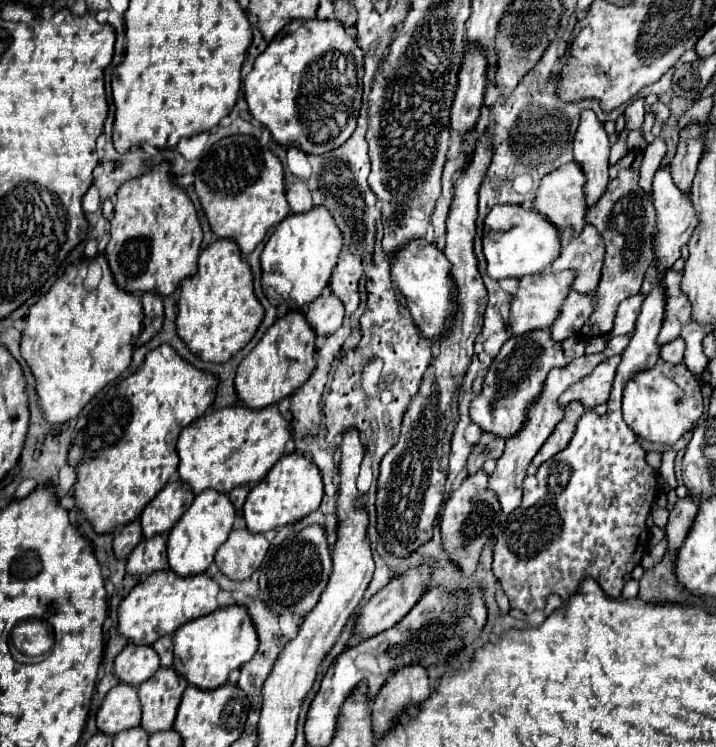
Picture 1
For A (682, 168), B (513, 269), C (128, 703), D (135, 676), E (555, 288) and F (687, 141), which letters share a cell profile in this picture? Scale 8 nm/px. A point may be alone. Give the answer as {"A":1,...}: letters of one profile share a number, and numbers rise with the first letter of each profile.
{"A":1,"B":2,"C":3,"D":4,"E":5,"F":1}

